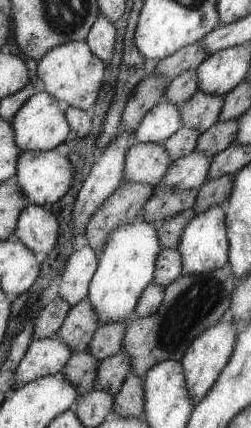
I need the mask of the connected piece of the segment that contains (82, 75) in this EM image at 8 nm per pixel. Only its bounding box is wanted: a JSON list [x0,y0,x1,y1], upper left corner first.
[37,40,105,111]

